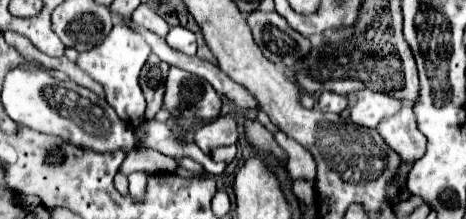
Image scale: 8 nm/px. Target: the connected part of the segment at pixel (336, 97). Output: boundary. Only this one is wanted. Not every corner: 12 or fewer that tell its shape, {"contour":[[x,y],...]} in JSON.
{"contour":[[322,92],[318,108],[322,112],[340,114],[348,100],[334,92]]}

